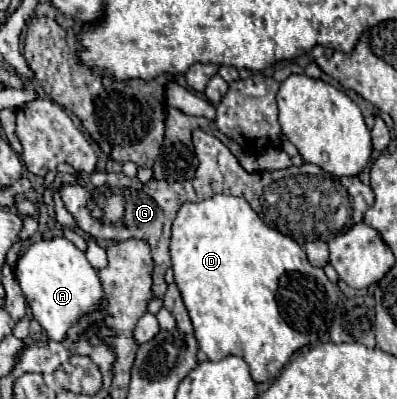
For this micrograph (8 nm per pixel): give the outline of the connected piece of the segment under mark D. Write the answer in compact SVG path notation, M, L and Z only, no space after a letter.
M214 195L206 201L200 201L200 203L184 203L174 219L174 225L172 225L172 243L170 243L170 257L172 257L172 271L174 271L174 283L176 287L180 289L180 295L184 299L184 305L190 313L190 319L192 319L192 325L194 325L194 333L196 333L196 339L198 339L198 347L200 351L204 351L208 355L210 361L220 361L222 357L226 355L238 355L242 357L248 367L250 367L250 373L252 373L252 379L256 383L264 383L264 381L272 381L278 377L280 369L286 365L286 361L290 361L292 353L306 347L306 345L314 345L318 343L318 329L322 327L328 327L328 321L332 317L332 311L336 307L336 301L338 301L338 287L334 283L328 281L328 277L324 275L322 269L318 267L312 267L304 255L304 261L302 261L302 247L288 235L282 235L280 231L276 229L270 229L268 225L262 223L262 219L252 211L252 207L240 199L240 197L228 197L228 195Z

